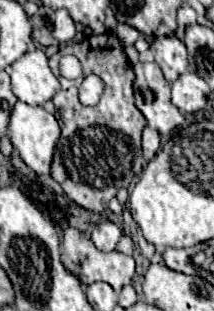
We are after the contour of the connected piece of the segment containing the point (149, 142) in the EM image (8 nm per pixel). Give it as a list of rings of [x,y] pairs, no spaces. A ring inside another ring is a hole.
[[[145,127],[143,129],[143,157],[149,161],[155,157],[159,149],[159,133],[151,127]]]

